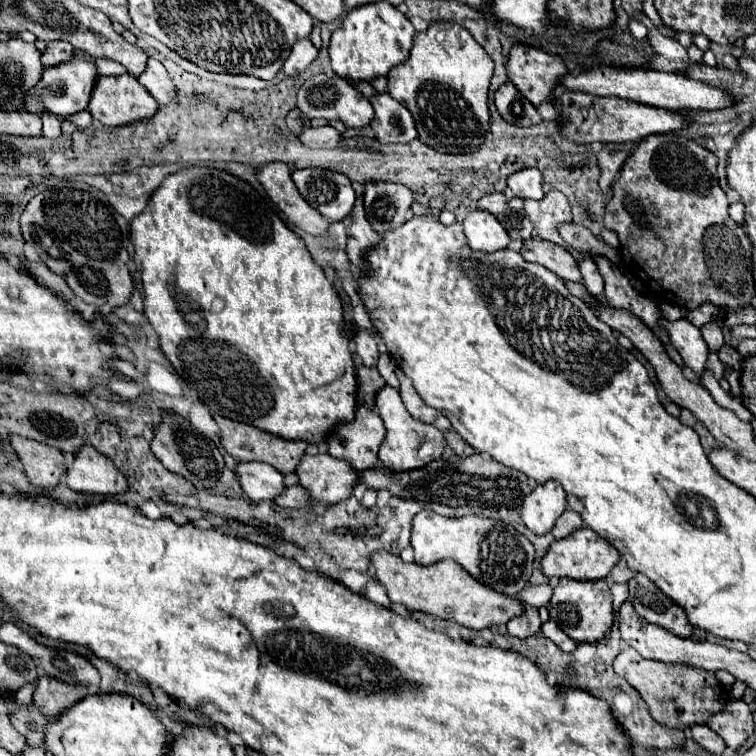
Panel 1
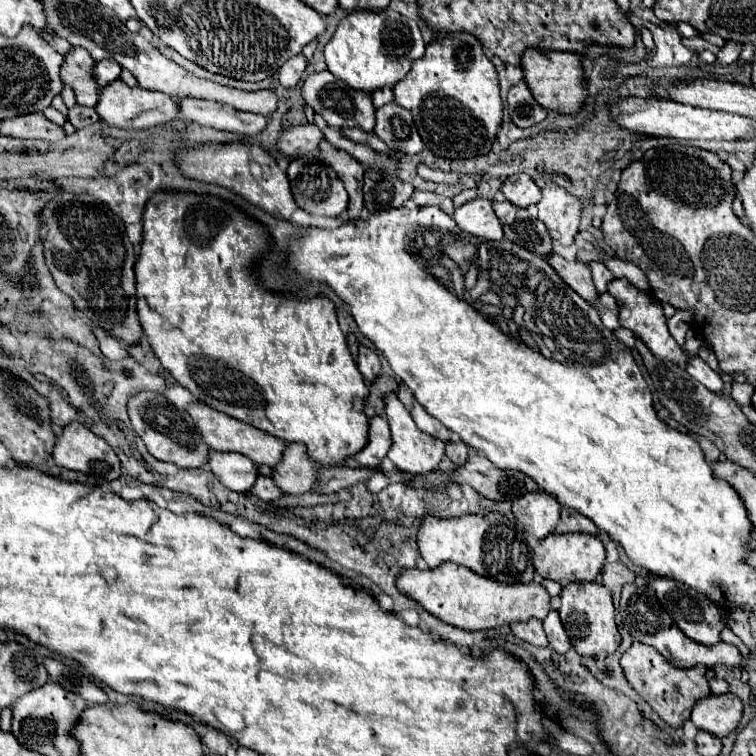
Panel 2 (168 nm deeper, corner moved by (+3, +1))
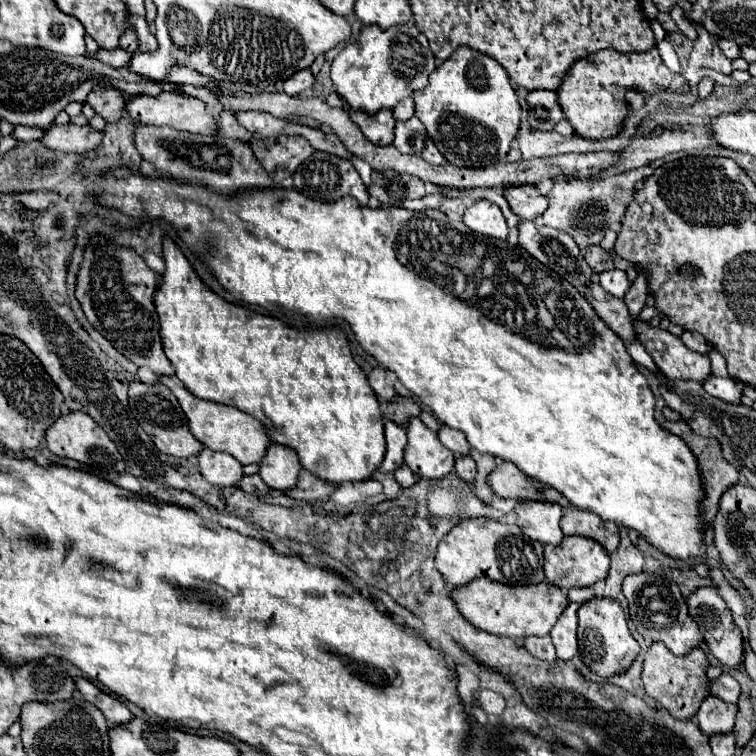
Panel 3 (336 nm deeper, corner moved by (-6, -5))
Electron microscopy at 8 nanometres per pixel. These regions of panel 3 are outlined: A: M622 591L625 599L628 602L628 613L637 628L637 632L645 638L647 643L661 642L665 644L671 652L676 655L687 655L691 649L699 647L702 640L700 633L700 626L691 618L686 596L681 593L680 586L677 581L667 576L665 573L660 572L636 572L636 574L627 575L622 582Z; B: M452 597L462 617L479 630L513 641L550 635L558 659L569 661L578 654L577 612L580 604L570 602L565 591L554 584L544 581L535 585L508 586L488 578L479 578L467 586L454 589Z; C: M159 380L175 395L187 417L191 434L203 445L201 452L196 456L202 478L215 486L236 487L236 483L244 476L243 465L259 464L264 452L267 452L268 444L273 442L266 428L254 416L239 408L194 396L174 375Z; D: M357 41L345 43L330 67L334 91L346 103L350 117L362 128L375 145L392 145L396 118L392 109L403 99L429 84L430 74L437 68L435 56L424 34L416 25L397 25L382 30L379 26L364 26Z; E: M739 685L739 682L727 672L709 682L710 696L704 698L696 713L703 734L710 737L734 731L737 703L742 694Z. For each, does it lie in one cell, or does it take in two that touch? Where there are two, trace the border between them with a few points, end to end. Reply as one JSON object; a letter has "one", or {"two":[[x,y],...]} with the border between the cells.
{"A":"one","B":{"two":[[570,602],[560,613],[560,616],[549,632],[550,634]]},"C":{"two":[[203,447],[206,446],[216,451],[225,451],[242,465]]},"D":{"two":[[391,109],[383,107],[372,115],[357,110],[350,112]]},"E":{"two":[[710,695],[717,695],[721,699],[736,705]]}}

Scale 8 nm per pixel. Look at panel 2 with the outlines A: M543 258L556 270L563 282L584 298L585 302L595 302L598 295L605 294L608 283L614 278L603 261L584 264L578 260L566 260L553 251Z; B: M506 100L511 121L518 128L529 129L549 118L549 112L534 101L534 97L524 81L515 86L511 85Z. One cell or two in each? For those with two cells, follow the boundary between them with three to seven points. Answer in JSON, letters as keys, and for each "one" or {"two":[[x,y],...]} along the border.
{"A":{"two":[[589,264],[592,282],[598,294]]},"B":"one"}

